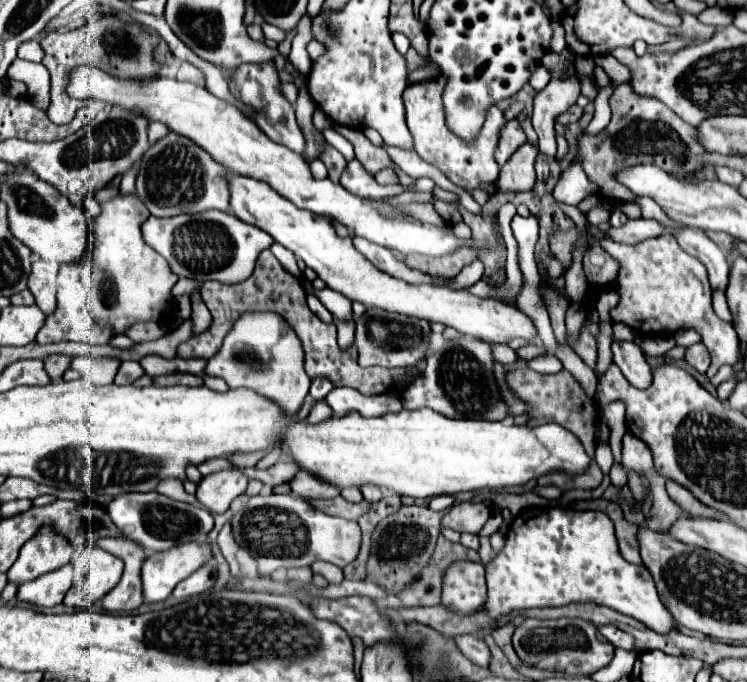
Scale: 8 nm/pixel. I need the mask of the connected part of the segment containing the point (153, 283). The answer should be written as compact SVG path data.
M117 196L111 202L101 206L101 216L91 222L91 248L87 250L87 258L79 264L63 264L57 276L57 308L51 316L47 316L45 326L37 334L39 344L49 342L87 342L87 344L107 344L111 336L123 334L133 322L163 322L171 310L171 288L179 280L177 274L171 272L167 260L159 256L151 246L145 244L141 226L149 218L143 202L137 202L137 196Z

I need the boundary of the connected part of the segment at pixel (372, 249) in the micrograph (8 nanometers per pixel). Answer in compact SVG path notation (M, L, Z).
M353 238L353 242L355 242L355 248L369 262L373 262L379 270L383 270L383 272L387 272L387 274L391 274L391 276L395 276L395 278L399 278L399 280L403 280L407 284L437 284L437 282L447 284L449 282L449 278L431 276L431 274L425 274L425 272L421 272L417 268L407 266L405 262L397 260L387 248L375 246L375 244L371 244L371 242L363 240L363 238Z

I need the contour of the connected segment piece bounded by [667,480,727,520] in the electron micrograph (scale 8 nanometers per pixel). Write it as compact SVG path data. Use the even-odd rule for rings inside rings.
M667 480L667 494L669 494L683 510L691 512L693 516L697 514L697 516L701 516L701 518L721 518L721 520L727 518L725 514L721 514L721 512L717 512L717 510L711 510L709 506L705 506L703 502L699 502L685 486L681 486L681 484L677 484L677 482Z

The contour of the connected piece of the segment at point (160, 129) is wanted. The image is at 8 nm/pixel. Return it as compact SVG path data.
M151 122L149 124L149 142L155 142L157 138L161 138L161 136L165 136L169 132L169 128L167 128L167 124L163 124L163 122Z

